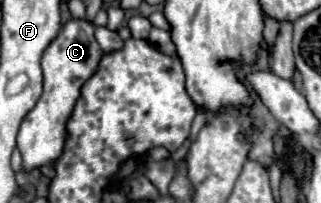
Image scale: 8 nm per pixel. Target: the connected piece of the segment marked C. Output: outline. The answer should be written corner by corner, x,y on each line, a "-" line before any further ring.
72,18
68,20
60,34
50,42
42,56
44,72
44,92
38,104
24,116
18,132
18,150
22,152
22,166
26,170
40,168
58,160
66,140
66,120
72,114
72,108
80,96
82,84
96,72
102,58
102,48
94,38
94,24
88,20

